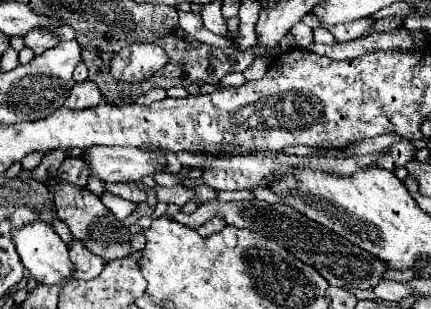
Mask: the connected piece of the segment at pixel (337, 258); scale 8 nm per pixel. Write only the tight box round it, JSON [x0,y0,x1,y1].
[172,200,390,290]

